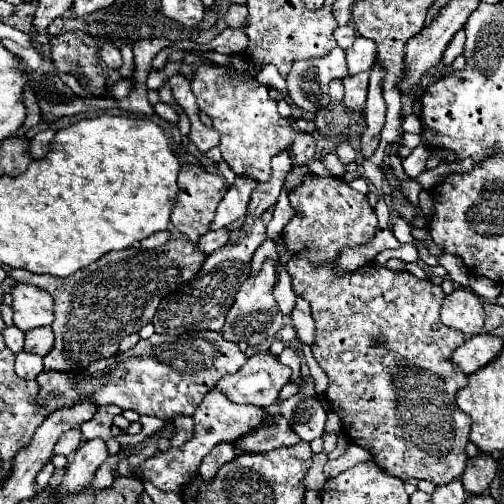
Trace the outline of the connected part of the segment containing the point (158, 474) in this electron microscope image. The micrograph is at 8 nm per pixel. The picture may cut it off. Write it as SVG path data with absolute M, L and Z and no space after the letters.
M214 388L212 392L208 392L204 396L204 400L198 404L192 418L194 418L194 436L180 448L170 446L164 452L156 452L152 458L144 460L136 470L132 470L134 476L138 476L146 482L152 482L156 488L160 488L164 492L180 492L190 482L190 478L198 472L202 458L206 454L210 454L210 450L214 446L218 446L222 442L236 442L238 438L272 422L272 414L268 414L264 408L252 406L252 404L234 404L218 388Z

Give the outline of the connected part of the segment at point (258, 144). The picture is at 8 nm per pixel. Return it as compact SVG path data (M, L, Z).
M236 54L230 64L220 66L216 62L204 62L200 64L200 68L194 72L192 76L192 92L198 100L200 110L210 116L214 128L220 132L220 150L222 150L222 158L224 162L238 174L238 176L248 176L254 178L256 182L268 182L270 180L270 158L280 154L280 152L290 152L292 160L296 166L304 166L314 158L314 148L316 142L310 134L300 132L296 128L292 128L292 118L282 118L276 110L276 102L268 96L268 86L260 84L254 76L246 74L248 62L242 54Z

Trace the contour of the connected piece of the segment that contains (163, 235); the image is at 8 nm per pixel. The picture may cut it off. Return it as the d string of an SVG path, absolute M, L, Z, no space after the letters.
M164 230L164 232L156 232L156 234L148 236L148 238L144 238L140 244L142 244L142 248L158 248L158 246L166 244L168 238L170 238L170 232Z

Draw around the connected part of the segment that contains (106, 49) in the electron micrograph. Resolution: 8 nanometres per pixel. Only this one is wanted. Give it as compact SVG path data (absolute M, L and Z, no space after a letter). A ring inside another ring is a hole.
M110 42L102 46L102 50L100 50L100 60L102 60L108 68L112 68L112 70L118 70L118 68L122 66L120 50L118 50L118 48L114 48Z

